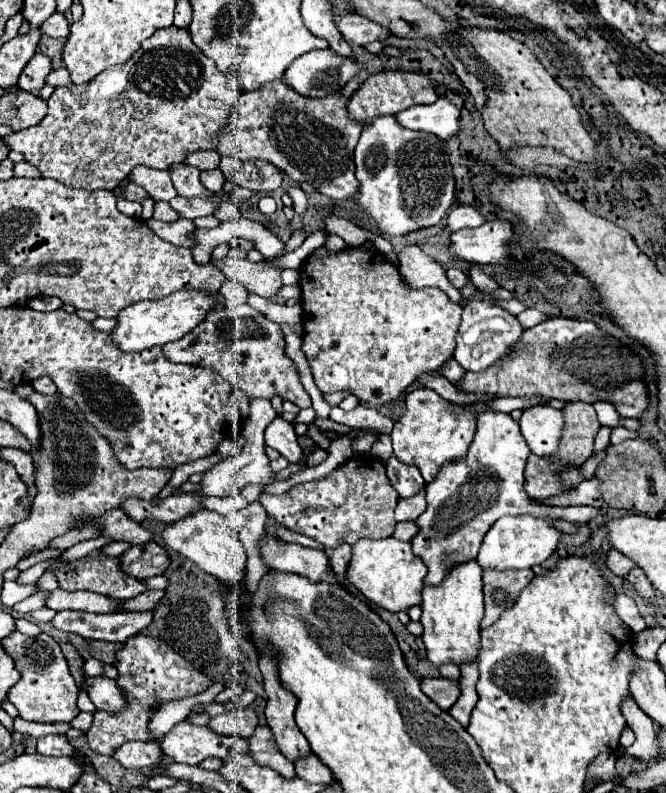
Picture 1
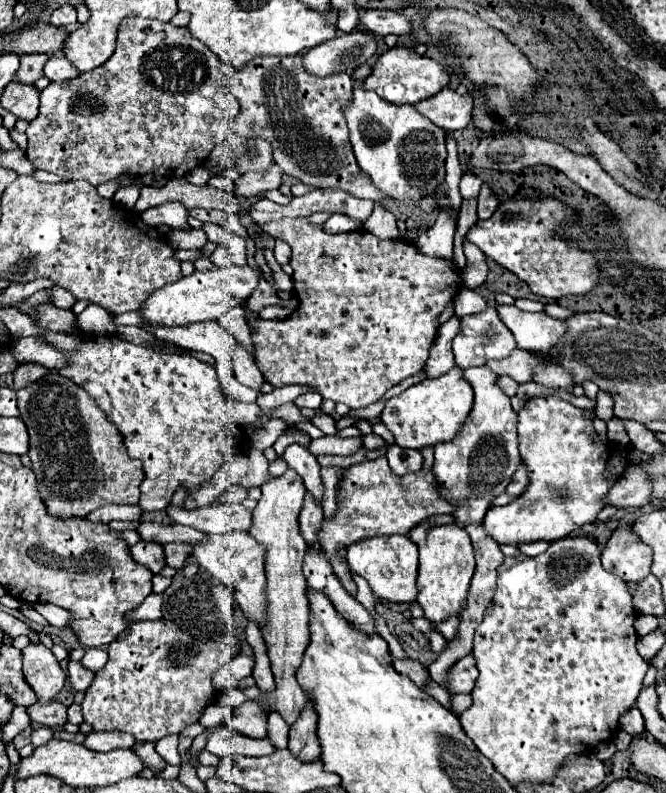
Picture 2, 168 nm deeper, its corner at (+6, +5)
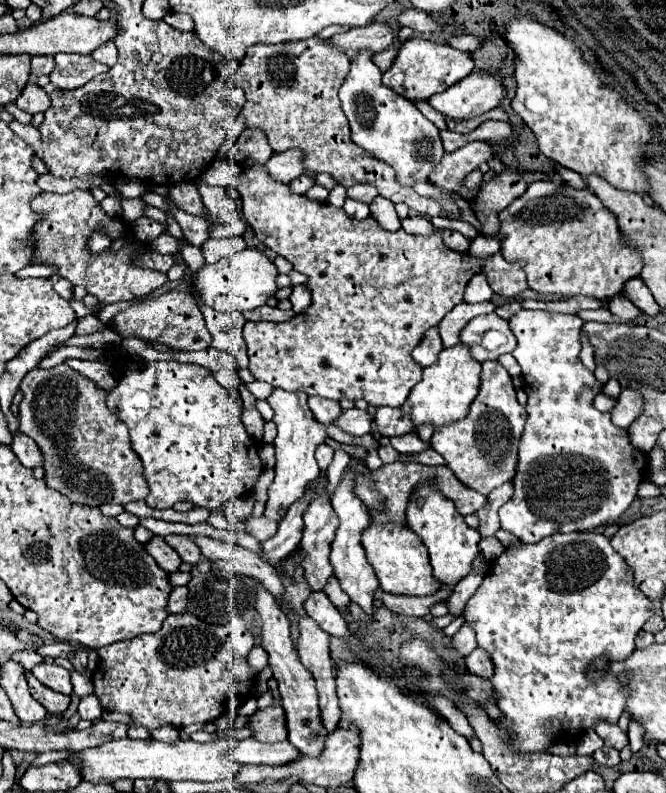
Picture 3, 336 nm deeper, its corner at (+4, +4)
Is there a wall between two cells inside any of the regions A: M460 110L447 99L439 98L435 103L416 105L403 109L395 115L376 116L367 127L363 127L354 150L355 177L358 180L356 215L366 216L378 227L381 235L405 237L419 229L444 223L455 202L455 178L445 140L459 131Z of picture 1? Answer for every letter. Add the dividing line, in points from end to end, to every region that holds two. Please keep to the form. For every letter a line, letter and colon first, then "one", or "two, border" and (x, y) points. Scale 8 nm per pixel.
A: two, border (395, 115), (395, 119), (402, 126), (429, 132), (444, 140)

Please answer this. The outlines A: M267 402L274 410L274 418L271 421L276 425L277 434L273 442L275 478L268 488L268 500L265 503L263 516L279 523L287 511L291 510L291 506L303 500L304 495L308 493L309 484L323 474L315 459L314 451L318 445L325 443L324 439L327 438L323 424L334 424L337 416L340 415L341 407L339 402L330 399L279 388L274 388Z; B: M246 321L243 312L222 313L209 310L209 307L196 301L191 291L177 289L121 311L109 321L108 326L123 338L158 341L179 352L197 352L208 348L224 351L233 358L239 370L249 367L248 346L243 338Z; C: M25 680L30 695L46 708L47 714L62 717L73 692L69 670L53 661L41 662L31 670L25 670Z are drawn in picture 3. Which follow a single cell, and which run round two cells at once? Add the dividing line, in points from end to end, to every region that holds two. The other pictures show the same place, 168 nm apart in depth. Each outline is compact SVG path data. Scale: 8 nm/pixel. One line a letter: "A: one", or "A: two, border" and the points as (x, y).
A: two, border (308, 396), (306, 399), (307, 407), (322, 424)
B: two, border (197, 301), (196, 303), (203, 316), (205, 327), (211, 337), (210, 347)
C: two, border (31, 670), (43, 684), (53, 690), (64, 692), (68, 696)

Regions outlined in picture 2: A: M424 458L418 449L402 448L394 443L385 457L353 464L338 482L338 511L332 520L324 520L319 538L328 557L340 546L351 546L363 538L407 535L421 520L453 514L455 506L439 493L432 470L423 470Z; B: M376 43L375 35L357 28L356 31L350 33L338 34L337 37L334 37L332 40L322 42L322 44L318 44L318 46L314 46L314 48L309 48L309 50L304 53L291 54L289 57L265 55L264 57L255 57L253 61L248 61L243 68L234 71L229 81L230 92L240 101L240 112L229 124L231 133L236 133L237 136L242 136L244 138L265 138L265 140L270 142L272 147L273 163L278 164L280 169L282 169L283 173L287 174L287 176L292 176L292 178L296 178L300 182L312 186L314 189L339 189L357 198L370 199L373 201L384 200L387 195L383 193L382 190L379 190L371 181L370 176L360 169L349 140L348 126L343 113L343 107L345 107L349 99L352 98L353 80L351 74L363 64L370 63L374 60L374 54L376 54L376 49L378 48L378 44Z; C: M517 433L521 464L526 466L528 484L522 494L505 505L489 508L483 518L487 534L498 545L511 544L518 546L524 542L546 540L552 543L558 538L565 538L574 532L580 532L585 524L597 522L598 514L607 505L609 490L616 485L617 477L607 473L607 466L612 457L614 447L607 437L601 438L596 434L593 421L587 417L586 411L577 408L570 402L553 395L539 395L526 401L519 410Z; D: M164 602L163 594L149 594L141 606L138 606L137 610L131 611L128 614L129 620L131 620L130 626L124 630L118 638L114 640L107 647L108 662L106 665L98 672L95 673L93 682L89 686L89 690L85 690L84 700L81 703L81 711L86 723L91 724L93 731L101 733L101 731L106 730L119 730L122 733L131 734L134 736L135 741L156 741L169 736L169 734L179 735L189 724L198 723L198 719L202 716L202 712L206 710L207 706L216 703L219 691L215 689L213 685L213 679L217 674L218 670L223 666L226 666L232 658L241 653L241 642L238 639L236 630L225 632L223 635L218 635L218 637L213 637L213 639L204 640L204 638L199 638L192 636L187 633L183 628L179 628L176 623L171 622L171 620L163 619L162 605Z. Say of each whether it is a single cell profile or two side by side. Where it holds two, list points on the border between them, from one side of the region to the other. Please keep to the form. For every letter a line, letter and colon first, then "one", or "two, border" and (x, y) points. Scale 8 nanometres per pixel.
A: two, border (385, 456), (389, 467), (398, 475), (421, 469)
B: two, border (303, 53), (302, 65), (308, 72), (317, 76), (326, 76), (333, 72), (350, 74)
C: one
D: two, border (162, 619), (147, 620), (132, 622)

